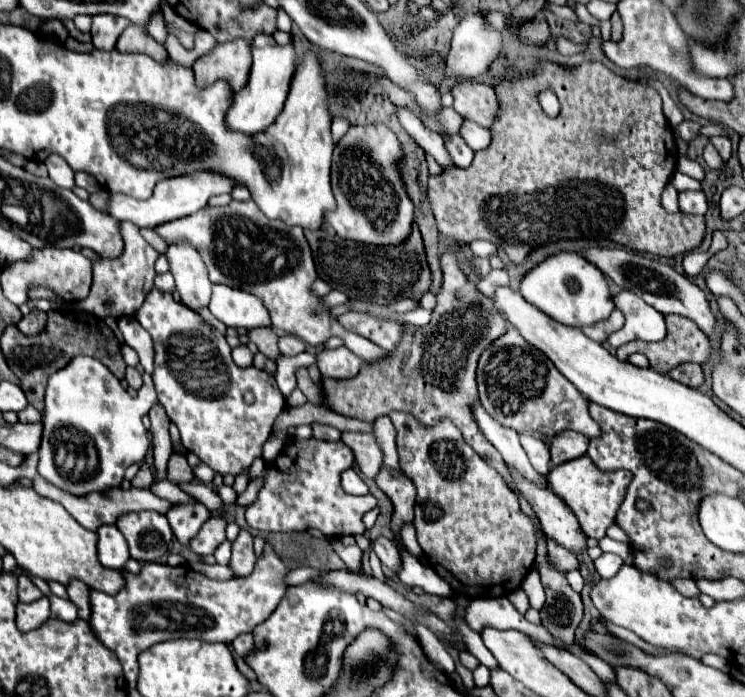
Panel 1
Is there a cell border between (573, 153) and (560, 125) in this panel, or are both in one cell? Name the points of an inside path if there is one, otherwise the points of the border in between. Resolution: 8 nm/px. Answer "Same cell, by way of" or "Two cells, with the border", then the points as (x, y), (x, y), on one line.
Same cell, by way of (564, 144)

